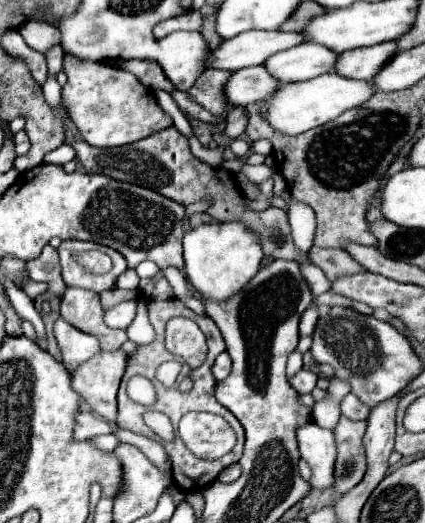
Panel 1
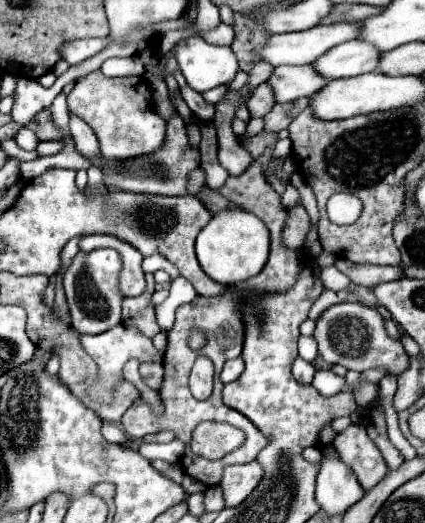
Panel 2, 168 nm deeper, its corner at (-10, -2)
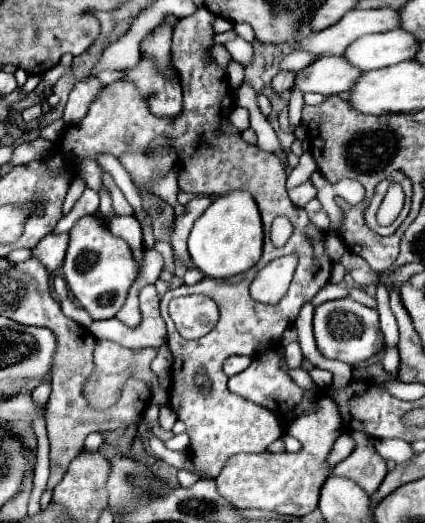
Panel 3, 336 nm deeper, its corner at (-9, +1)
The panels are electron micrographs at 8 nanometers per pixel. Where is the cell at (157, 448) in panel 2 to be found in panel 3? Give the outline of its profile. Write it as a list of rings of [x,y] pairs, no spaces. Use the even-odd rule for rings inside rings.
[[[187,433],[175,435],[165,445],[167,445],[167,449],[173,449],[173,451],[187,451],[187,447],[189,447],[189,435]]]

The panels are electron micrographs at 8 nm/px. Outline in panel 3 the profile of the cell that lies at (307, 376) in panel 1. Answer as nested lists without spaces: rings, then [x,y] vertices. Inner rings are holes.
[[[291,341],[289,345],[285,345],[285,361],[289,363],[289,367],[301,367],[303,353],[301,353],[297,341]]]

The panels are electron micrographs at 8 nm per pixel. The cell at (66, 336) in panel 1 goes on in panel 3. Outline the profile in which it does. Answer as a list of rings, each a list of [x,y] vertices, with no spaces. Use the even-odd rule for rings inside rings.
[[[99,339],[97,345],[95,345],[95,373],[91,375],[87,387],[85,387],[85,393],[89,397],[89,403],[97,409],[105,409],[105,407],[111,407],[117,399],[119,399],[119,393],[121,393],[121,387],[123,383],[129,379],[129,377],[137,377],[137,379],[143,379],[145,383],[149,383],[151,387],[151,393],[153,393],[153,403],[157,403],[159,399],[165,399],[167,393],[163,393],[159,387],[157,387],[157,377],[155,373],[151,371],[151,361],[153,361],[153,355],[157,353],[157,349],[127,349],[127,347],[121,347],[113,341],[105,341],[105,339]]]

